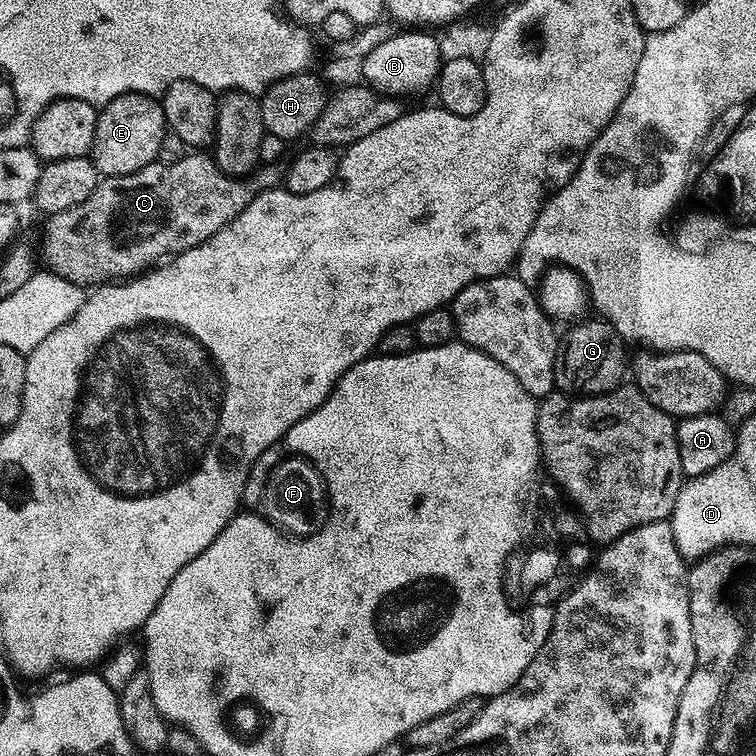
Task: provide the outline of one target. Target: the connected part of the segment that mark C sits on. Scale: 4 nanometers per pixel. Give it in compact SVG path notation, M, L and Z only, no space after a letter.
M186 154L178 162L170 162L169 164L153 162L147 164L146 166L142 166L142 170L134 170L134 174L105 176L97 183L96 189L90 194L90 198L86 198L86 202L78 202L78 206L70 206L70 210L51 213L51 215L45 219L48 221L44 224L44 260L48 263L45 264L47 271L58 274L62 278L66 278L70 282L81 286L103 286L109 282L120 282L125 278L131 278L137 274L143 273L145 270L151 269L153 265L163 261L165 258L177 256L179 252L185 252L194 246L198 246L202 242L206 242L214 233L226 227L238 214L242 214L242 210L246 210L246 206L259 192L267 192L269 188L275 188L281 183L281 169L276 169L279 167L260 166L251 173L250 178L237 178L228 176L227 173L222 171L211 155L204 155L208 154Z

